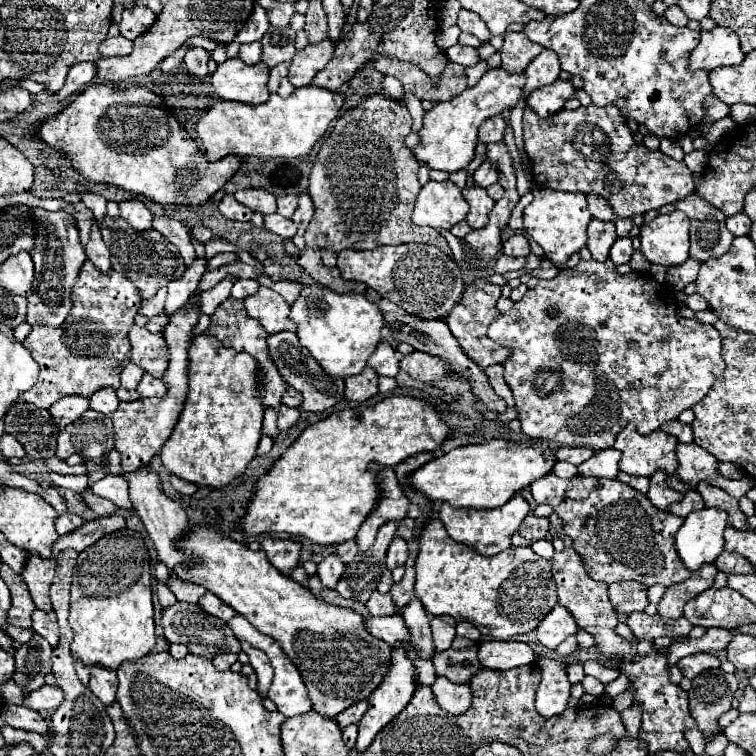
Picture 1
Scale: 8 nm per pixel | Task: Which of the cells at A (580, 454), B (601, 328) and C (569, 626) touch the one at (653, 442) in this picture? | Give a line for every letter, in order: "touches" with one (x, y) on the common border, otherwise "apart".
A: apart
B: touches (636, 431)
C: apart

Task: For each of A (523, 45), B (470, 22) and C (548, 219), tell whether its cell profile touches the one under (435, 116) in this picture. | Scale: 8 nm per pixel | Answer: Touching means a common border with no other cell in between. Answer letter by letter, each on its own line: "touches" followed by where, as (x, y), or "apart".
A: touches (511, 70)
B: apart
C: apart

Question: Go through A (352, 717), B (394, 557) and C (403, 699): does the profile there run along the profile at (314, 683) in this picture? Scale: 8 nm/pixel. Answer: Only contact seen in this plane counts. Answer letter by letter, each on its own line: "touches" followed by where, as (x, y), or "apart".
A: touches (351, 705)
B: apart
C: touches (386, 673)

